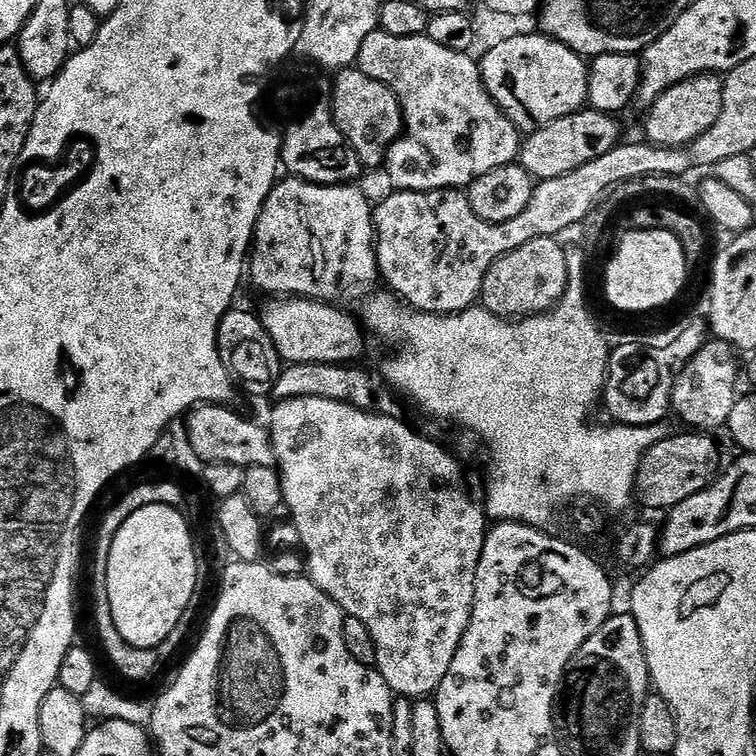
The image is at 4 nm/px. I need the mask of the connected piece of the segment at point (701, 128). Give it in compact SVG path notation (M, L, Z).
M705 74L691 76L688 80L678 82L678 86L670 86L647 109L648 117L644 120L644 132L647 143L657 144L663 148L683 148L693 144L714 122L718 122L718 114L722 114L722 94L724 82L719 75Z

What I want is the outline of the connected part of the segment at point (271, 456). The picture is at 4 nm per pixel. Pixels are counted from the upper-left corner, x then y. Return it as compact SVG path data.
M201 404L189 411L186 416L190 443L198 453L198 458L203 460L205 465L217 464L218 462L230 462L230 466L242 466L244 469L254 466L273 466L276 463L274 446L272 445L272 433L267 427L255 424L236 412L231 412L228 406L218 404Z

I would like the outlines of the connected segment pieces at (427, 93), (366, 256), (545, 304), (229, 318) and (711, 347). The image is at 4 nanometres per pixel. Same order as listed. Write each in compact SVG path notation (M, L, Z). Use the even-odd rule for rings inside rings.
M377 30L362 42L358 66L370 78L390 86L402 106L404 132L388 148L386 161L393 189L464 190L482 174L519 161L522 133L490 98L479 63L469 53L446 50L426 34L398 38Z
M281 179L272 187L260 211L250 249L250 280L252 276L253 282L268 292L264 294L291 294L325 302L344 302L340 300L371 293L381 279L376 261L373 201L368 201L355 183L312 184L309 180L287 179Z
M554 236L534 238L534 242L526 242L526 246L518 246L518 250L498 258L490 266L486 282L482 282L479 303L487 312L505 318L539 316L552 311L568 289L568 252L560 243Z
M236 306L224 315L218 326L218 350L229 376L237 385L244 384L252 396L272 396L272 388L286 365L274 346L274 338L266 334L266 326L262 326L255 311L243 312Z
M715 338L709 339L708 343L702 346L702 350L698 350L698 354L689 364L682 369L679 376L674 382L674 390L672 391L671 411L676 412L676 416L684 424L692 430L713 430L712 428L723 429L727 425L730 418L730 410L734 410L738 399L738 391L736 392L736 379L742 376L742 364L738 361L738 353L735 348L731 348L725 340Z

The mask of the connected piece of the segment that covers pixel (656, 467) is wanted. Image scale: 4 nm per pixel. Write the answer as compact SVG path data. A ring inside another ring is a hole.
M706 432L685 433L665 436L646 452L639 463L633 497L648 510L667 512L691 495L701 493L719 475L722 466L720 450L715 440L709 437L711 435Z

